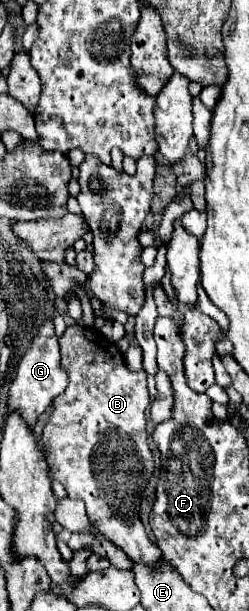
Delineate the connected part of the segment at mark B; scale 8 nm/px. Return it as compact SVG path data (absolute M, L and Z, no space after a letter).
M71 325L59 343L61 367L67 373L69 385L65 393L53 401L53 411L43 427L43 445L45 455L49 457L49 473L53 479L65 485L69 499L81 499L85 503L91 523L115 545L119 545L131 561L157 567L161 561L161 549L149 541L139 519L141 493L147 481L153 477L153 455L149 451L145 431L145 409L149 407L145 371L131 373L117 347L93 329Z

